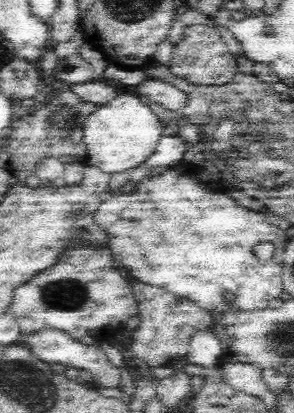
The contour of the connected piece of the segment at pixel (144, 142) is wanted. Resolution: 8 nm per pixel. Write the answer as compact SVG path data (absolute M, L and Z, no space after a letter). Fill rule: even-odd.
M119 87L110 102L98 105L84 120L82 140L86 146L85 164L96 166L108 174L140 167L153 156L165 133L165 125L150 107L140 101L139 94Z

